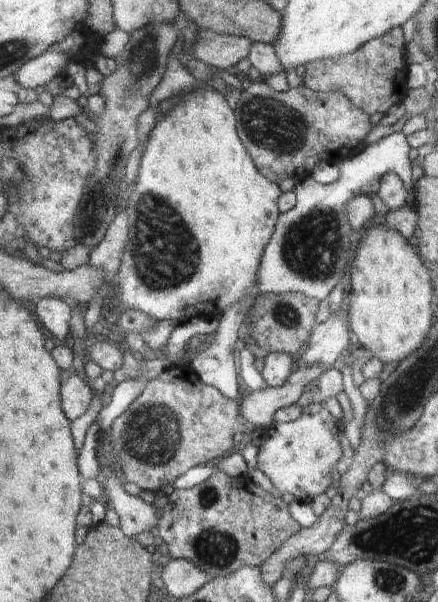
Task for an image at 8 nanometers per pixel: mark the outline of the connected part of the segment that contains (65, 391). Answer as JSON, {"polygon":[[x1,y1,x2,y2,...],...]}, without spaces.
{"polygon":[[76,375,70,376,62,385,62,406,66,406,66,414,70,414,70,420,80,418,88,410,94,398,92,389,91,382]]}

